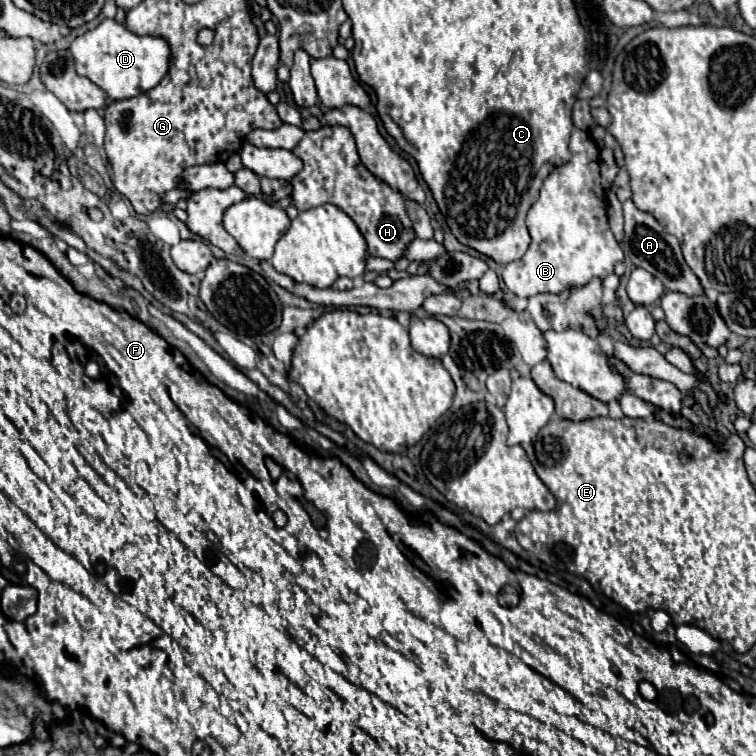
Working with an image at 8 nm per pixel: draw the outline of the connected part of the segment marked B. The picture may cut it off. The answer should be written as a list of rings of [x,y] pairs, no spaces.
[[[573,129],[571,141],[571,161],[557,167],[555,171],[549,173],[541,187],[539,199],[533,203],[533,207],[527,213],[527,227],[531,241],[527,253],[513,263],[503,265],[501,277],[511,293],[515,293],[519,299],[529,299],[537,293],[563,293],[573,287],[583,287],[589,283],[593,277],[599,277],[601,281],[613,273],[615,263],[621,263],[625,259],[621,245],[613,237],[613,231],[609,227],[609,217],[607,217],[607,207],[605,207],[605,191],[601,185],[601,173],[599,173],[599,147],[591,137],[581,131]]]

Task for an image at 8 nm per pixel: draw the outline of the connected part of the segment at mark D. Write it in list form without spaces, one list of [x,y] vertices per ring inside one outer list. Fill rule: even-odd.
[[[115,19],[101,21],[93,31],[73,39],[69,51],[75,57],[77,75],[91,79],[109,99],[131,99],[153,89],[169,67],[169,45],[161,37],[139,37],[119,25]]]

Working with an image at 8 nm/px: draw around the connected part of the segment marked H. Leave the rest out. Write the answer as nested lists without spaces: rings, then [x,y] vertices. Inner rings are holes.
[[[335,125],[307,131],[293,153],[303,161],[303,169],[289,181],[293,187],[291,199],[299,211],[333,203],[355,221],[367,241],[369,255],[385,257],[389,261],[403,257],[403,249],[415,237],[405,211],[405,197],[367,171],[357,155],[355,139],[347,127]]]

